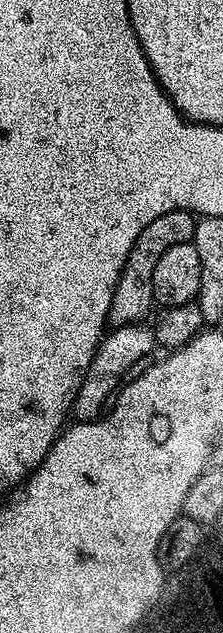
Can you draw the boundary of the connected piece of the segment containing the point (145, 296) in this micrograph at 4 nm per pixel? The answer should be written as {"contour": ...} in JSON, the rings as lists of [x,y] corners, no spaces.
{"contour":[[[177,210],[157,217],[157,221],[149,221],[149,225],[145,225],[145,229],[141,229],[141,233],[125,261],[111,302],[109,319],[115,327],[139,325],[146,320],[143,318],[150,313],[151,307],[153,308],[155,303],[151,282],[153,281],[153,269],[157,269],[157,261],[161,261],[165,249],[173,249],[173,245],[178,243],[192,242],[195,238],[196,222],[196,216],[192,212]]]}

